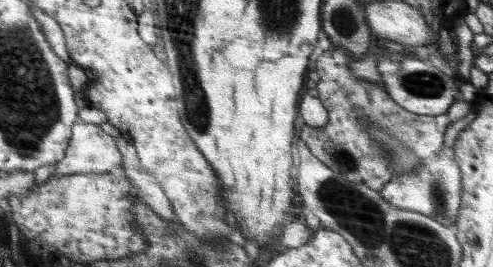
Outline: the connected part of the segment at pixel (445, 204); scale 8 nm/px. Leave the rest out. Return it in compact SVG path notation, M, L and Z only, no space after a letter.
M442 147L441 151L437 151L437 154L429 160L425 160L422 163L421 169L417 167L415 173L403 173L399 177L393 177L393 179L386 185L385 188L379 192L391 205L404 209L407 211L421 213L439 222L441 225L453 228L456 224L458 217L458 211L461 205L461 173L459 173L459 164L455 161L453 149L447 149Z

